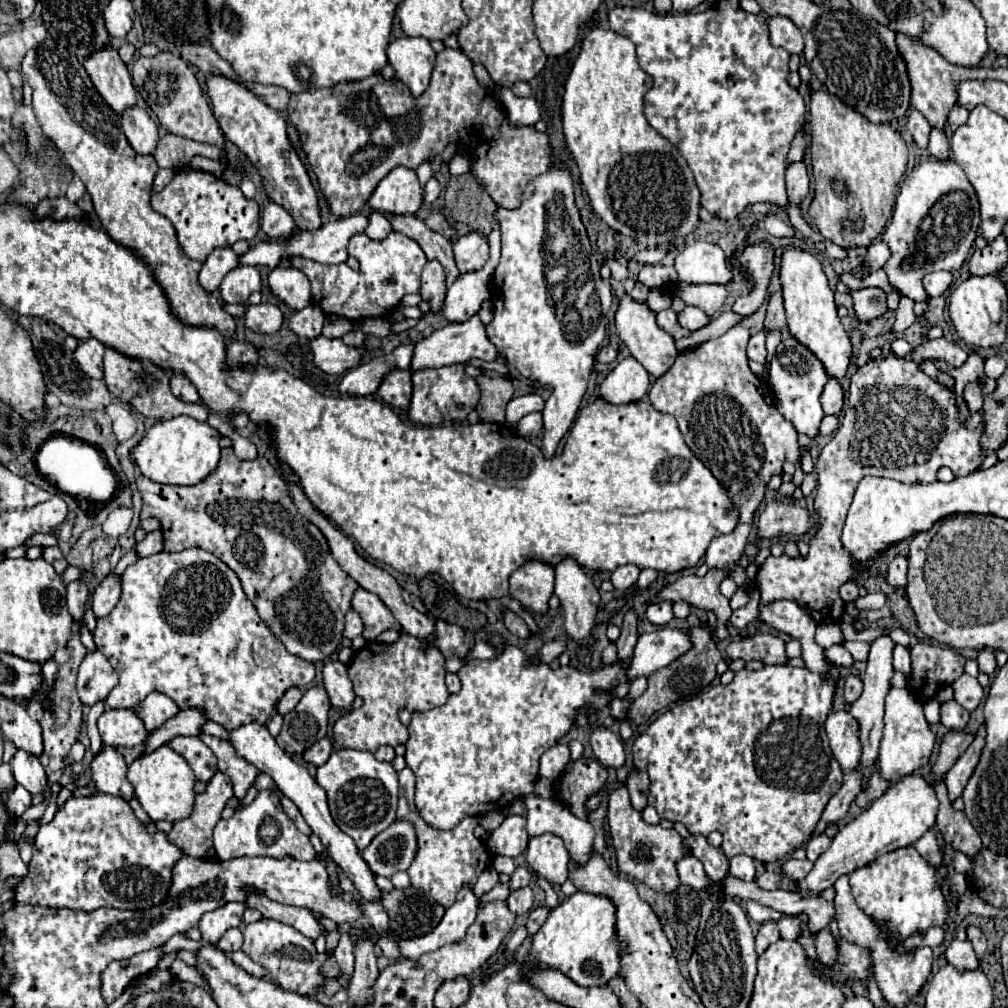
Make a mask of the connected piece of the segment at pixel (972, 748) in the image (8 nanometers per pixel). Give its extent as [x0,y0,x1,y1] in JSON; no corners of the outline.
[946,724,986,802]

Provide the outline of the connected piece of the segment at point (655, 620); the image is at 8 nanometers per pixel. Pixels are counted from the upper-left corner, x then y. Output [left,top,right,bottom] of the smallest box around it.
[648,602,674,626]

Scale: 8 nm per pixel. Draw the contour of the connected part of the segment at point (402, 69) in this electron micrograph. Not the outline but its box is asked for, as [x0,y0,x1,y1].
[386,36,436,96]

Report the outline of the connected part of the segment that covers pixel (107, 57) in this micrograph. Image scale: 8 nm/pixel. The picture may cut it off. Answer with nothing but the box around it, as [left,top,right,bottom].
[84,44,136,114]

